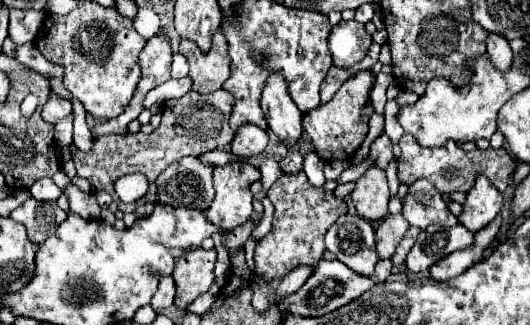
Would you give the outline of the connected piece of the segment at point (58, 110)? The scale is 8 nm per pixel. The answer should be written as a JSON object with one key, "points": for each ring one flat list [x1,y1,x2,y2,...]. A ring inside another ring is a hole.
{"points":[[54,92,50,96,50,100,42,108,42,118,46,122,50,122,50,124,56,124,58,120,62,120,62,118,66,118,70,114,72,114,72,102,56,96]]}

